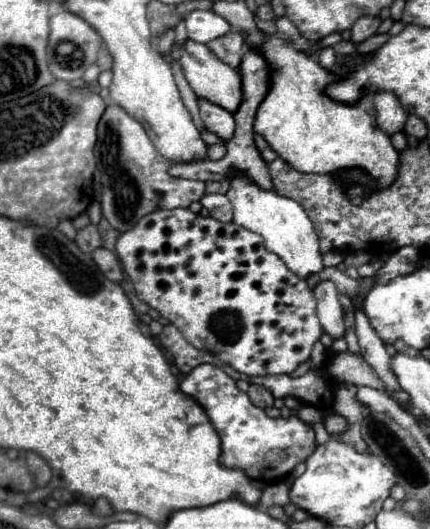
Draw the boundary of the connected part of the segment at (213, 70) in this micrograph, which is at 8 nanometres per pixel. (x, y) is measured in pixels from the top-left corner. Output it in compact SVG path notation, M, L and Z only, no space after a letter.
M189 40L185 46L173 46L171 54L183 66L185 78L199 98L205 98L205 100L225 108L231 114L235 114L239 110L239 106L243 102L243 90L241 90L241 74L237 70L223 64L213 52L207 50L205 44L199 44L193 40Z

